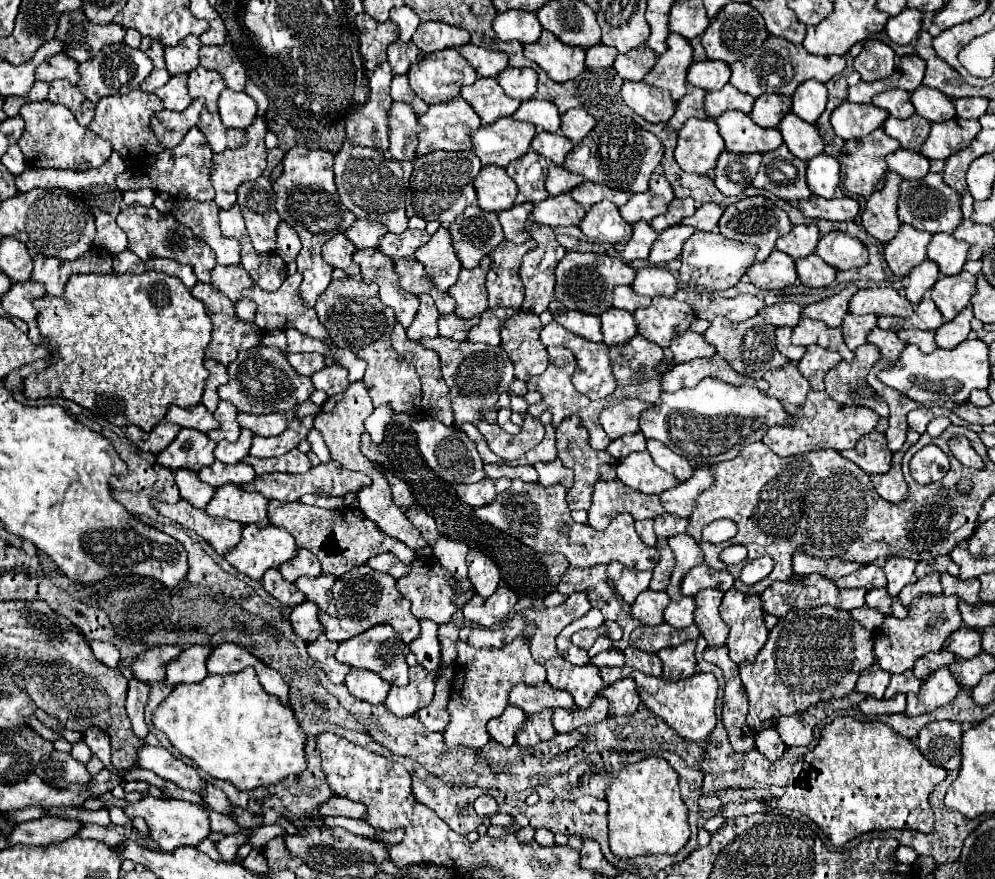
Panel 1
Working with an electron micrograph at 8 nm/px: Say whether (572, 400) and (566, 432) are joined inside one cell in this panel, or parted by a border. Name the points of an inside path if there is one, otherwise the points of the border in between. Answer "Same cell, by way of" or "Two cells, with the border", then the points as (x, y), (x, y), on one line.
Two cells, with the border (556, 428), (564, 420), (577, 416), (588, 431), (590, 446), (596, 450), (606, 451)

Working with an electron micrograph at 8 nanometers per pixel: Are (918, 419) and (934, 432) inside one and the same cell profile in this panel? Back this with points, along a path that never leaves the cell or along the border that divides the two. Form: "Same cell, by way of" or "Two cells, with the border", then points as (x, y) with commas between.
Two cells, with the border (926, 432), (927, 426), (930, 423), (930, 421), (937, 417), (948, 417), (950, 418), (951, 423)

